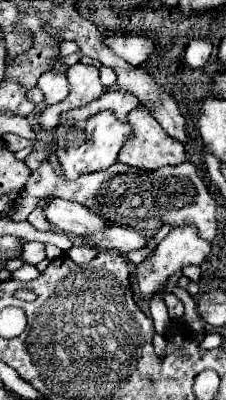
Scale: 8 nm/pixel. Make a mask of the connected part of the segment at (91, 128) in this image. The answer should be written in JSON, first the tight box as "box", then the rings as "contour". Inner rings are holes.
{"box":[57,112,131,180],"contour":[[[97,112],[87,120],[67,120],[63,126],[63,146],[57,148],[57,158],[63,168],[63,174],[69,180],[75,180],[83,174],[105,170],[117,162],[117,154],[131,136],[131,126],[119,122],[113,112]]]}

